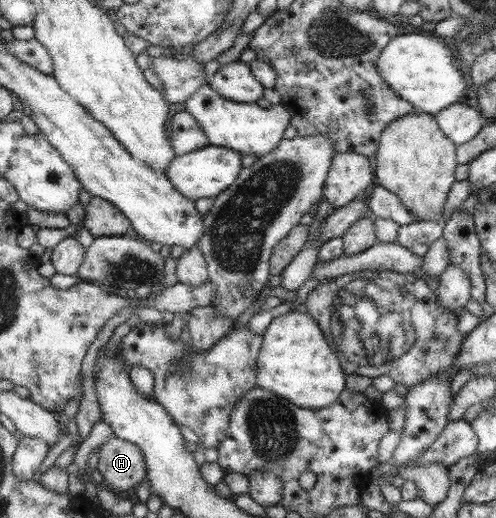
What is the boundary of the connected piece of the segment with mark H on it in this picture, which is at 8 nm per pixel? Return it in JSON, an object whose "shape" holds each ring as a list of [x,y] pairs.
{"shape":[[[115,436],[99,447],[97,470],[103,476],[102,482],[122,495],[126,495],[131,488],[137,489],[137,486],[143,484],[149,475],[146,456],[143,454],[142,448]]]}

